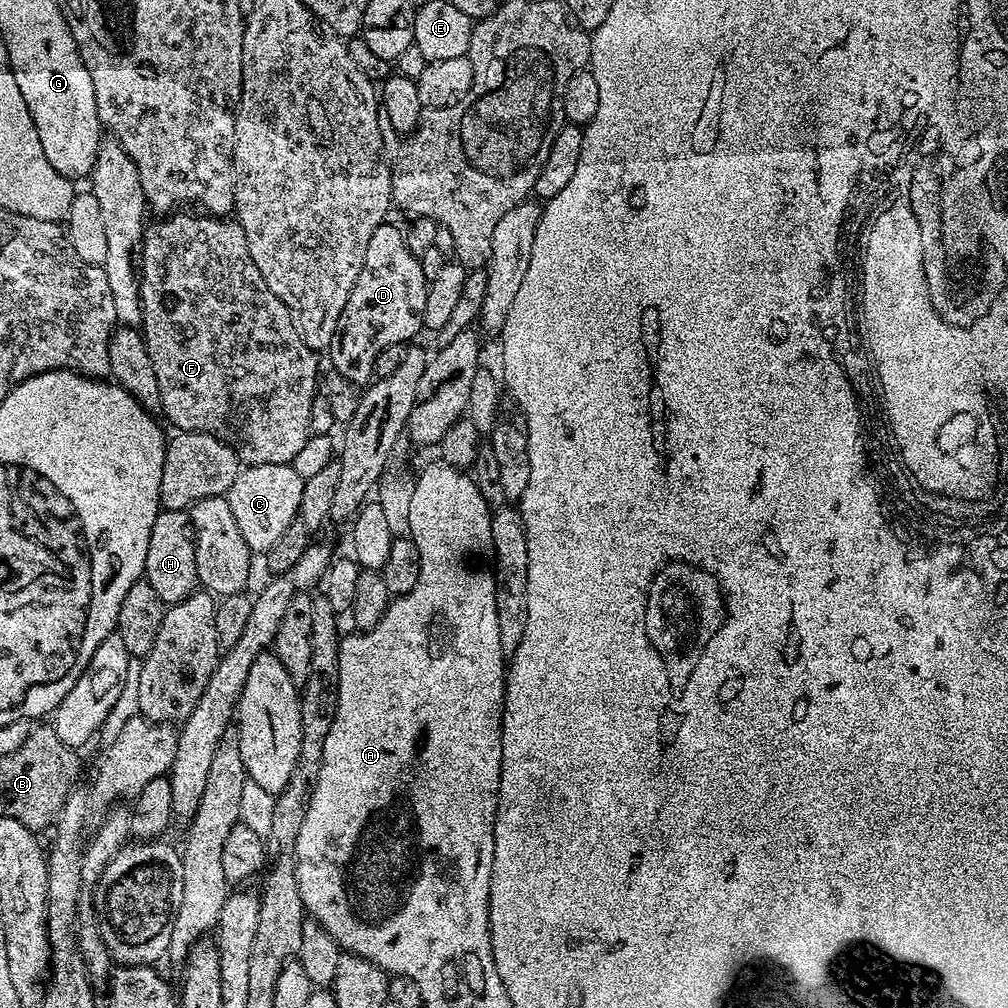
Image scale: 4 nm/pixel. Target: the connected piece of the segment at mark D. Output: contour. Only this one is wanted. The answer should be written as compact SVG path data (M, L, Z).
M387 222L380 224L378 230L374 230L374 238L370 238L370 246L366 246L366 258L362 262L362 270L358 274L358 278L354 282L354 286L350 290L350 298L346 302L346 306L342 310L342 314L335 317L336 333L332 336L332 365L334 371L342 378L346 378L350 383L357 386L364 386L373 379L376 371L376 359L378 354L382 354L382 350L386 346L394 346L395 344L407 345L415 338L424 328L424 311L426 310L426 294L428 293L428 279L422 274L422 266L419 259L410 250L406 250L406 242L402 242L402 234L398 234L398 230L392 224Z

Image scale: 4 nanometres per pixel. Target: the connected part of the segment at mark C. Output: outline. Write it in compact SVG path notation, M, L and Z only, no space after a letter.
M254 464L238 472L227 498L234 522L238 522L238 530L242 530L242 536L253 553L267 553L268 548L282 538L286 526L299 517L304 482L292 464Z

